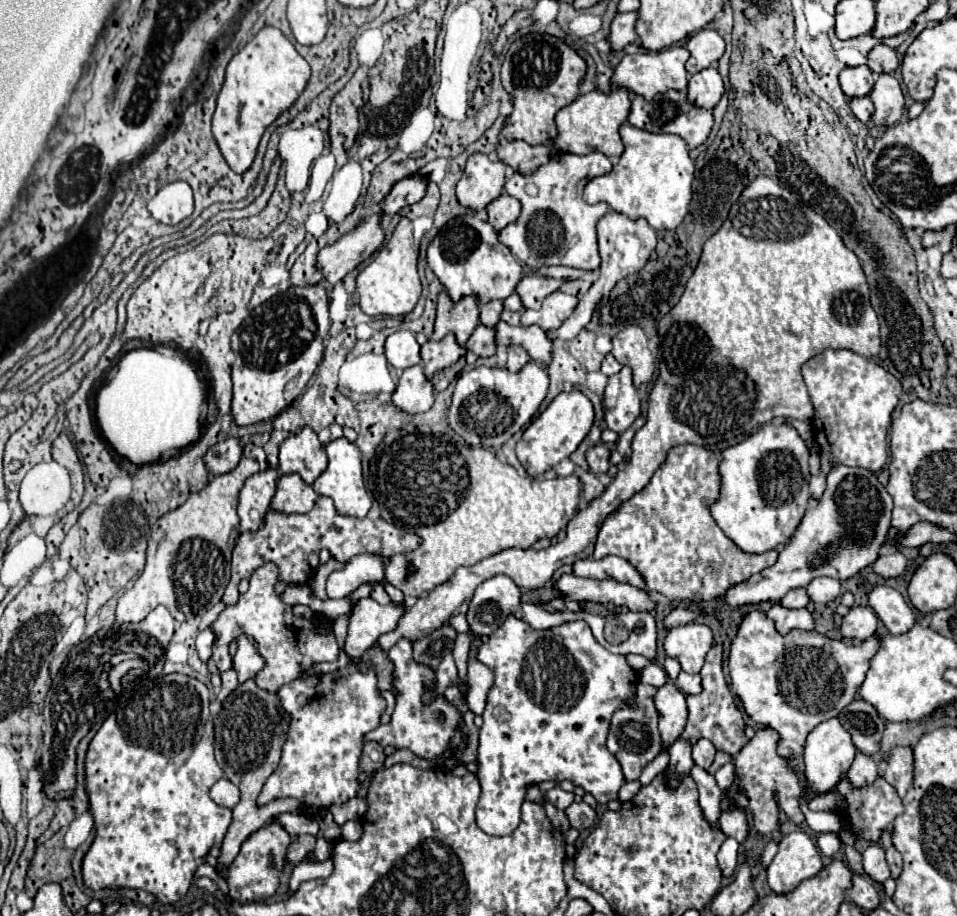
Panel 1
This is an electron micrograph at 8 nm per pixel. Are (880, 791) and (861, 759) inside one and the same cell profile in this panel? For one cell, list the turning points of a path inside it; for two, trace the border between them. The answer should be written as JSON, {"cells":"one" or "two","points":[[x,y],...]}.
{"cells":"two","points":[[845,778],[852,784],[852,787],[854,787],[854,789],[863,789],[872,786],[872,783],[874,783],[874,781],[879,777]]}

